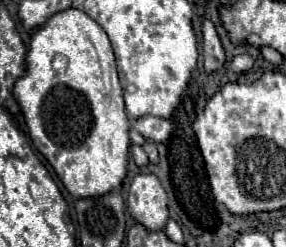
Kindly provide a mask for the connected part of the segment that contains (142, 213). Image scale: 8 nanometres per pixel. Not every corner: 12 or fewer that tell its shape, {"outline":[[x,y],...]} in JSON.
{"outline":[[139,172],[129,188],[131,216],[161,230],[167,194],[155,174]]}

